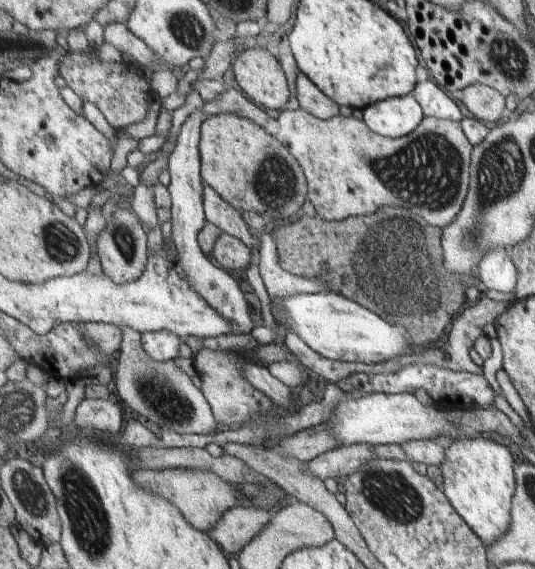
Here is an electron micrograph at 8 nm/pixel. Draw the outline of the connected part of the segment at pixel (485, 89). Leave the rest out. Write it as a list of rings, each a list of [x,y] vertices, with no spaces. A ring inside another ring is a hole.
[[[474,84],[462,90],[461,102],[476,118],[497,124],[507,117],[503,93],[489,85]]]

